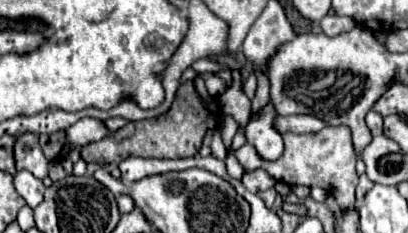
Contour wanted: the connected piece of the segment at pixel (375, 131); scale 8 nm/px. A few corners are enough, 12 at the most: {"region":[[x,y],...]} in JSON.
{"region":[[370,110],[365,122],[373,136],[383,134],[383,117]]}

